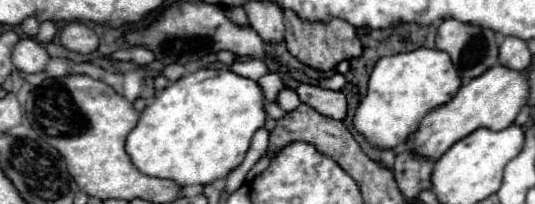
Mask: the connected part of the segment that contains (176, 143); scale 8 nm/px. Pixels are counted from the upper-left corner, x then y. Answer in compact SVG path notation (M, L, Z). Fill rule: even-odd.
M201 68L193 74L179 78L169 84L143 112L139 124L127 136L127 154L133 164L147 176L169 178L181 186L189 184L211 184L217 178L225 178L231 170L235 170L249 146L253 134L265 126L265 96L261 86L255 80L243 78L231 70L209 70Z

